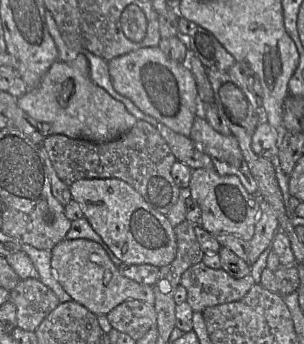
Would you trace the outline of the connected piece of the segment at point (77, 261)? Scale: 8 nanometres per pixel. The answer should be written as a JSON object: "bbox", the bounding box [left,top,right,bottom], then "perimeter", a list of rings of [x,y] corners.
{"bbox":[51,239,154,315],"perimeter":[[[74,239],[59,242],[51,250],[51,266],[56,278],[72,300],[90,312],[107,315],[112,309],[126,300],[139,300],[154,305],[153,287],[142,285],[120,274],[106,251],[96,242],[88,239]]]}

